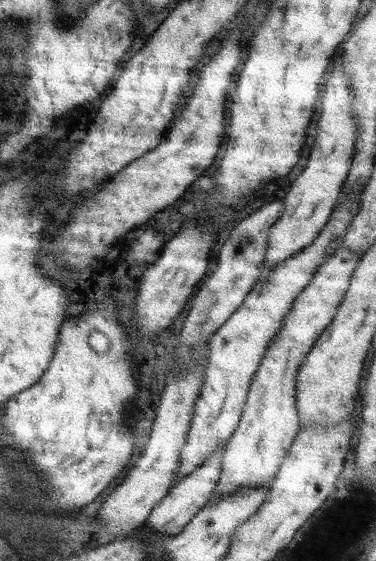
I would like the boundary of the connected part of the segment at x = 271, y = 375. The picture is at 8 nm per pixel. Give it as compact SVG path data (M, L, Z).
M341 245L331 256L331 260L316 268L310 283L293 302L292 308L284 317L280 334L277 334L273 344L268 346L262 364L255 371L241 421L226 442L221 477L208 502L243 492L247 488L261 488L273 482L289 447L299 432L297 371L305 361L305 355L313 347L315 339L333 321L358 262L357 254Z

